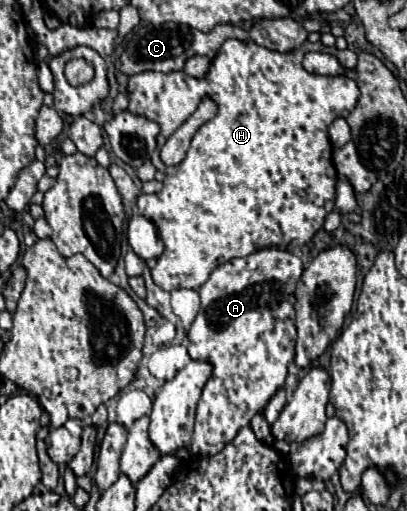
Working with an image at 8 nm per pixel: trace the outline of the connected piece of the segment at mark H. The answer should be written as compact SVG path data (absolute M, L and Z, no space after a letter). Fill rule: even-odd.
M227 39L217 57L213 59L211 71L203 79L189 77L183 71L147 71L129 77L127 111L147 117L161 127L151 163L157 167L157 171L165 173L163 189L153 195L139 195L137 207L141 215L155 221L159 237L165 245L163 253L155 261L155 267L151 269L155 285L159 285L163 291L173 291L179 287L199 289L207 281L211 271L221 263L231 261L235 257L247 257L265 247L279 247L287 251L293 247L303 247L323 227L327 213L331 213L331 209L335 207L337 185L333 145L327 127L337 117L347 117L351 109L355 109L359 99L359 87L347 75L327 77L307 73L301 61L305 53L311 51L329 53L337 57L337 61L345 69L353 69L357 65L355 51L339 51L337 47L325 47L319 41L305 41L293 53L277 53L259 47L253 41L243 43L239 39ZM205 95L209 95L219 107L215 119L199 127L199 131L191 139L191 147L185 159L175 167L167 167L159 157L163 143L191 117L191 113L197 109L199 101Z

